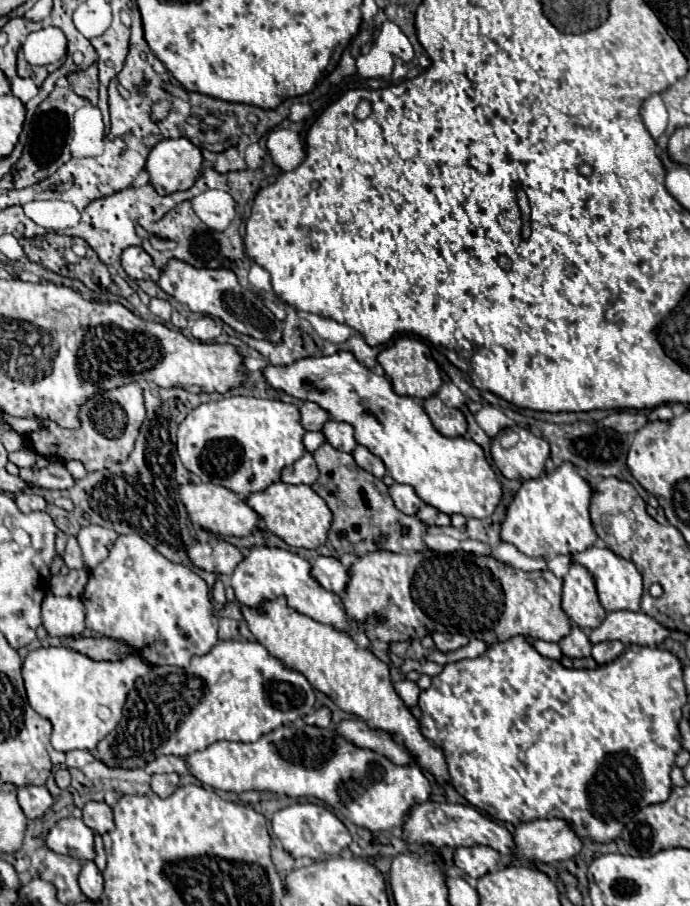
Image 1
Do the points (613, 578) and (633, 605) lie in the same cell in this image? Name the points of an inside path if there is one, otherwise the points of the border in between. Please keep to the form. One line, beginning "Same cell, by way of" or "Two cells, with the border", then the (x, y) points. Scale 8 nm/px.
Same cell, by way of (624, 592)

